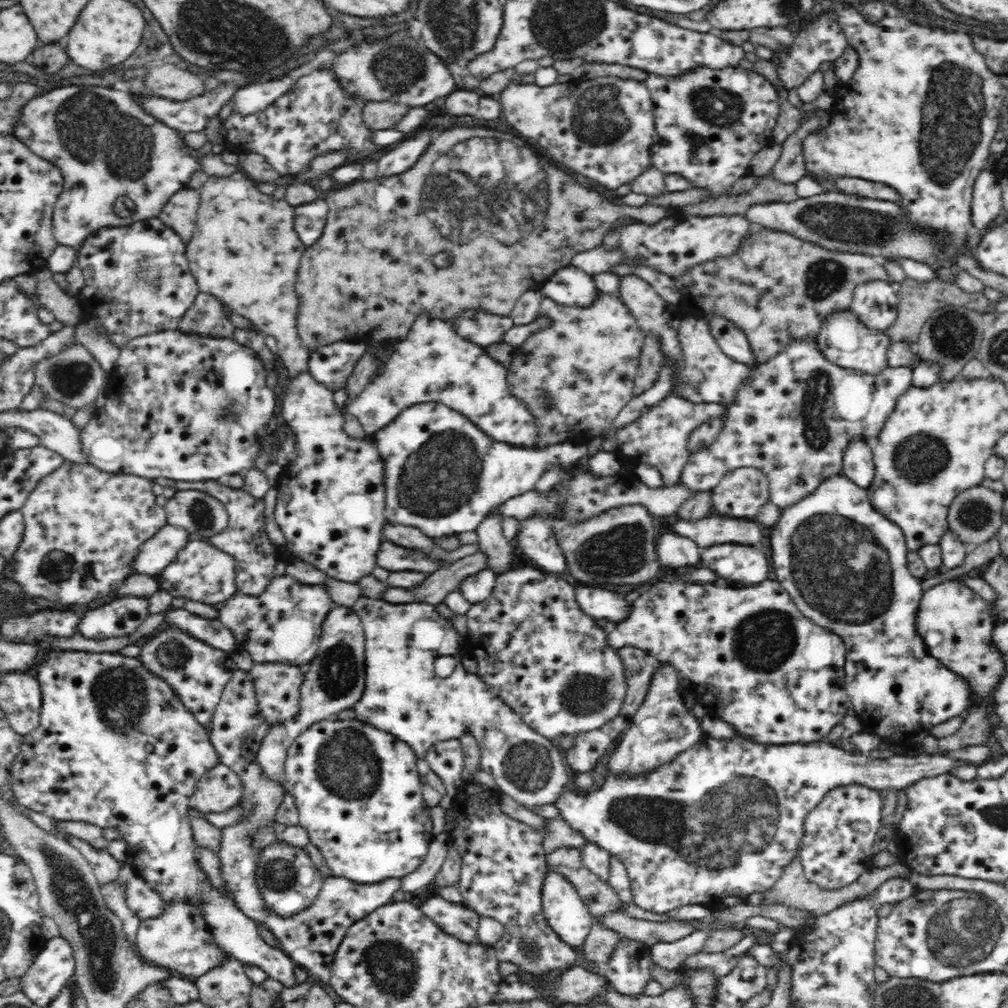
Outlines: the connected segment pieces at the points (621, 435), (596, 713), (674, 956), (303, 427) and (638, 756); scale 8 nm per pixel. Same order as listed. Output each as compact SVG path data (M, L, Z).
M668 395L655 405L647 406L641 415L624 428L616 430L615 452L624 456L628 464L648 464L660 472L663 486L672 487L680 482L682 468L688 462L688 439L691 432L703 424L707 417L726 419L727 407L722 403L693 403L676 395Z
M521 567L507 571L503 575L498 575L496 585L492 595L482 603L473 605L466 612L468 639L469 644L476 642L478 648L484 650L474 650L471 646L465 645L464 653L472 656L476 660L477 675L483 683L487 684L491 695L495 695L502 700L507 706L513 708L515 714L519 716L530 728L533 728L538 734L545 736L547 739L555 740L568 734L580 734L580 732L592 732L600 726L609 723L618 716L621 706L625 703L628 691L628 683L626 683L626 673L624 673L624 661L620 655L620 650L609 644L609 637L602 628L598 628L598 624L594 622L592 616L588 616L581 609L575 598L575 586L572 582L566 580L562 576L551 575L537 568Z
M696 930L687 937L679 938L674 942L653 944L649 947L653 964L666 970L679 968L688 955L704 951L703 946L708 935L709 930Z
M308 372L302 373L293 379L293 384L286 392L284 400L281 400L280 404L280 416L287 421L290 428L294 429L294 432L298 433L297 447L298 458L294 461L294 464L288 468L284 468L279 476L278 484L276 488L279 492L275 510L274 520L276 524L280 526L286 542L286 548L292 555L299 560L306 562L318 569L319 572L324 573L326 577L335 579L341 582L358 583L361 579L365 579L366 576L372 575L373 570L377 567L377 555L381 547L381 534L383 524L386 522L385 518L385 488L383 487L383 463L380 462L379 452L375 448L375 444L368 440L359 440L358 438L349 437L344 432L342 419L343 410L337 408L333 399L333 391L323 386Z
M669 663L654 672L650 680L650 689L644 703L635 712L631 723L618 739L616 748L608 760L608 772L620 776L642 776L656 768L664 767L674 760L680 752L695 745L706 733L683 702L680 676Z

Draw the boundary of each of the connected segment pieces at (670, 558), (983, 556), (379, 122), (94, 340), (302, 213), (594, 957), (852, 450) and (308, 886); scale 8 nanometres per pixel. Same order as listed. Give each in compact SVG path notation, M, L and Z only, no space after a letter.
M676 532L662 534L656 551L661 565L672 566L674 570L680 566L692 566L701 560L701 550L696 542Z
M999 532L996 533L994 538L990 538L990 540L982 542L982 544L979 544L977 547L969 549L964 564L960 567L949 569L946 573L940 573L939 575L935 575L935 577L922 580L922 589L926 592L926 590L930 590L930 588L936 586L936 584L958 580L973 569L992 562L994 557L997 556L1000 556Z
M367 102L363 120L366 127L375 130L392 129L409 112L409 108L393 102Z
M94 320L75 325L75 341L84 345L101 367L111 373L118 362L121 349L112 344L103 332L98 334L94 330Z
M324 199L295 207L295 229L306 247L312 246L322 236L328 212L329 206Z
M594 921L588 933L587 939L583 944L583 954L588 961L595 962L599 968L604 968L609 956L612 954L616 944L620 942L620 935L614 929L600 927L600 924Z
M852 440L844 448L842 472L858 487L872 487L876 469L873 461L873 444L868 440Z
M279 838L259 850L259 863L255 867L255 882L262 895L263 904L273 914L294 916L312 906L319 895L325 876L316 870L306 850L289 845Z

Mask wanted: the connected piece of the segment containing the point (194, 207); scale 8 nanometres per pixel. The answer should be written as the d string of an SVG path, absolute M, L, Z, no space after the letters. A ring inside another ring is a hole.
M184 188L170 197L158 218L173 228L186 243L194 234L201 196L197 189Z

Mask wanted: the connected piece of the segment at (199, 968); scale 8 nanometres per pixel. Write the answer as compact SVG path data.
M164 902L162 914L141 920L134 946L138 956L144 961L158 965L160 968L170 969L175 974L194 982L207 969L214 968L219 962L231 958L219 950L219 946L212 939L211 932L206 932L206 924L202 924L202 916L198 916L194 908L190 908L190 903Z

